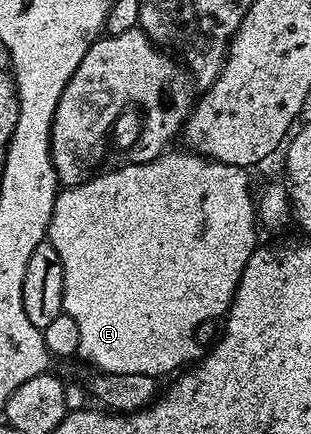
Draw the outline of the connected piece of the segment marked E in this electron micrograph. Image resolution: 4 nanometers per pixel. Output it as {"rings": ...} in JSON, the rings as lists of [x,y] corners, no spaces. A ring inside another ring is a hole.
{"rings":[[[191,150],[172,151],[165,151],[164,155],[159,156],[157,160],[151,160],[145,164],[131,162],[132,164],[126,165],[125,168],[116,168],[113,172],[101,171],[99,174],[93,175],[92,179],[84,184],[79,184],[73,188],[64,188],[56,193],[46,240],[47,243],[54,246],[54,250],[58,250],[58,258],[62,258],[64,311],[70,314],[70,318],[74,318],[74,322],[78,322],[78,330],[82,330],[79,359],[89,360],[100,372],[146,374],[147,376],[163,378],[167,372],[173,371],[172,373],[175,373],[177,370],[191,365],[202,352],[202,345],[196,341],[198,326],[202,322],[216,320],[227,313],[228,307],[232,305],[238,282],[242,278],[242,270],[246,266],[252,251],[258,247],[258,239],[256,240],[258,221],[254,192],[248,189],[249,173],[238,166],[230,166],[217,160],[210,160],[208,157],[201,156]]]}

